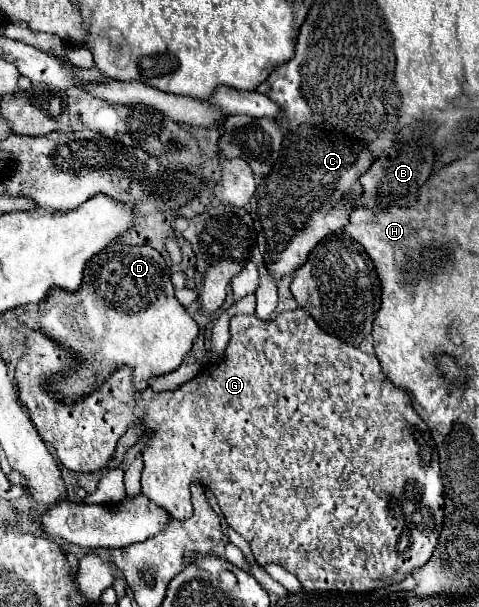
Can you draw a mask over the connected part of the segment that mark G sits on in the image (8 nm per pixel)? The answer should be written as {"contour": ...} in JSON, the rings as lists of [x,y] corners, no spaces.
{"contour":[[[302,309],[286,311],[276,315],[272,321],[260,321],[254,315],[236,315],[230,321],[230,343],[224,353],[224,359],[216,365],[206,367],[198,377],[184,383],[176,391],[162,391],[156,393],[154,389],[136,391],[134,387],[134,371],[128,365],[118,367],[100,387],[96,387],[92,393],[76,399],[74,403],[62,403],[54,391],[48,389],[48,383],[58,375],[68,375],[74,369],[78,369],[78,357],[54,343],[50,337],[46,337],[42,331],[30,331],[24,341],[24,353],[16,365],[16,381],[18,381],[18,393],[20,401],[26,405],[30,419],[42,437],[46,445],[50,445],[56,453],[56,459],[62,467],[74,471],[74,473],[94,473],[98,469],[104,469],[106,463],[112,459],[112,453],[116,449],[116,441],[130,429],[130,427],[144,427],[144,445],[142,445],[142,495],[146,495],[150,501],[156,501],[162,509],[166,509],[174,519],[184,521],[190,517],[190,485],[196,481],[198,485],[212,491],[216,497],[222,515],[226,517],[228,525],[240,533],[252,547],[254,559],[258,565],[276,563],[282,565],[286,571],[298,577],[302,587],[306,591],[372,591],[378,587],[388,587],[392,583],[400,583],[404,577],[408,577],[414,569],[428,563],[432,553],[436,551],[436,541],[440,537],[440,529],[444,525],[444,485],[440,475],[440,459],[438,449],[432,441],[430,429],[420,419],[420,415],[414,411],[410,403],[410,395],[394,387],[392,381],[384,375],[380,363],[376,357],[366,355],[364,351],[342,343],[340,339],[324,333],[316,321]]]}

